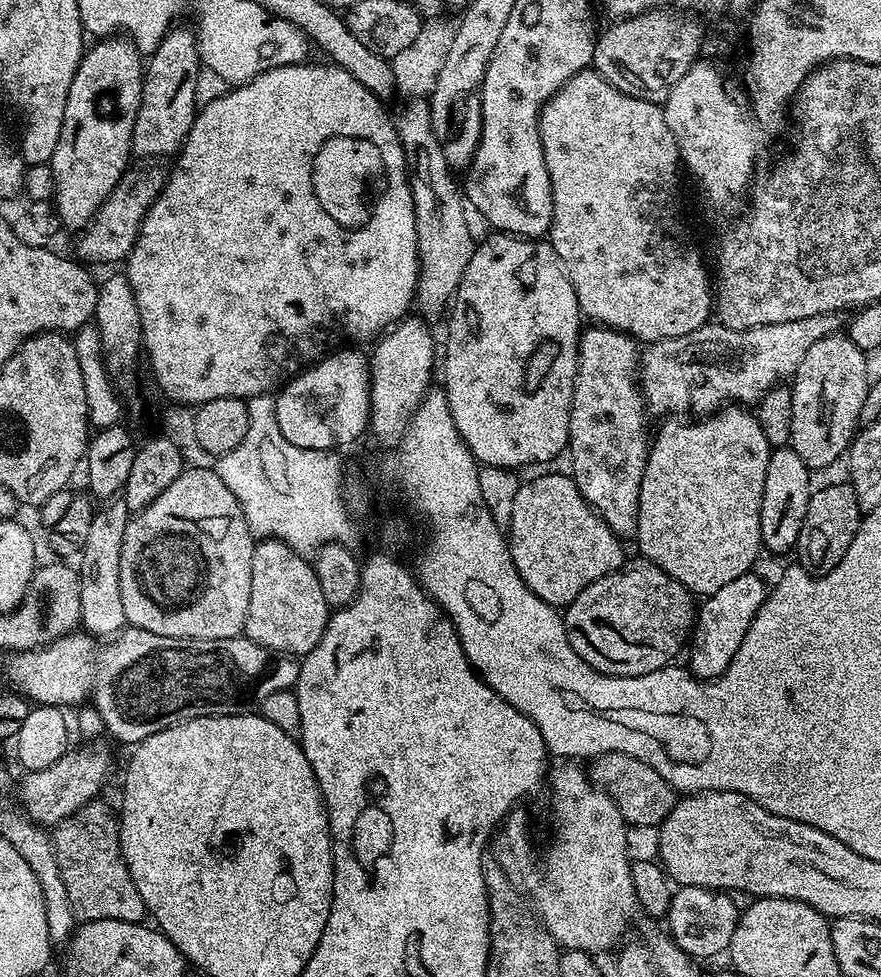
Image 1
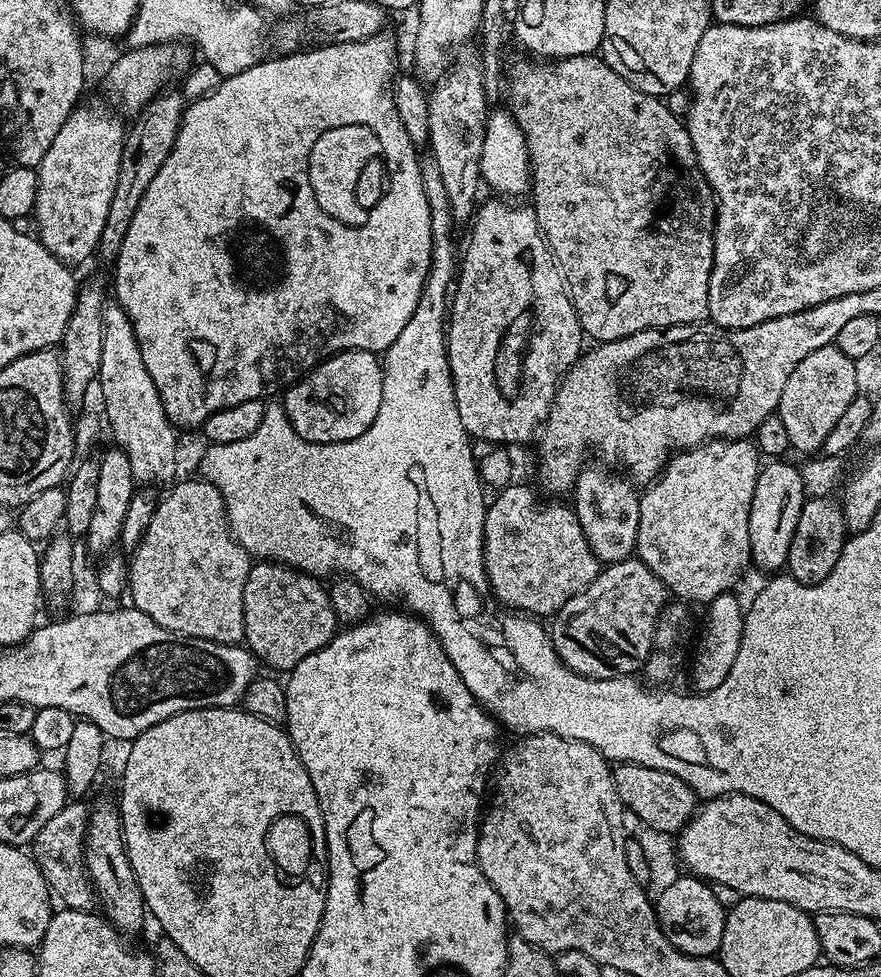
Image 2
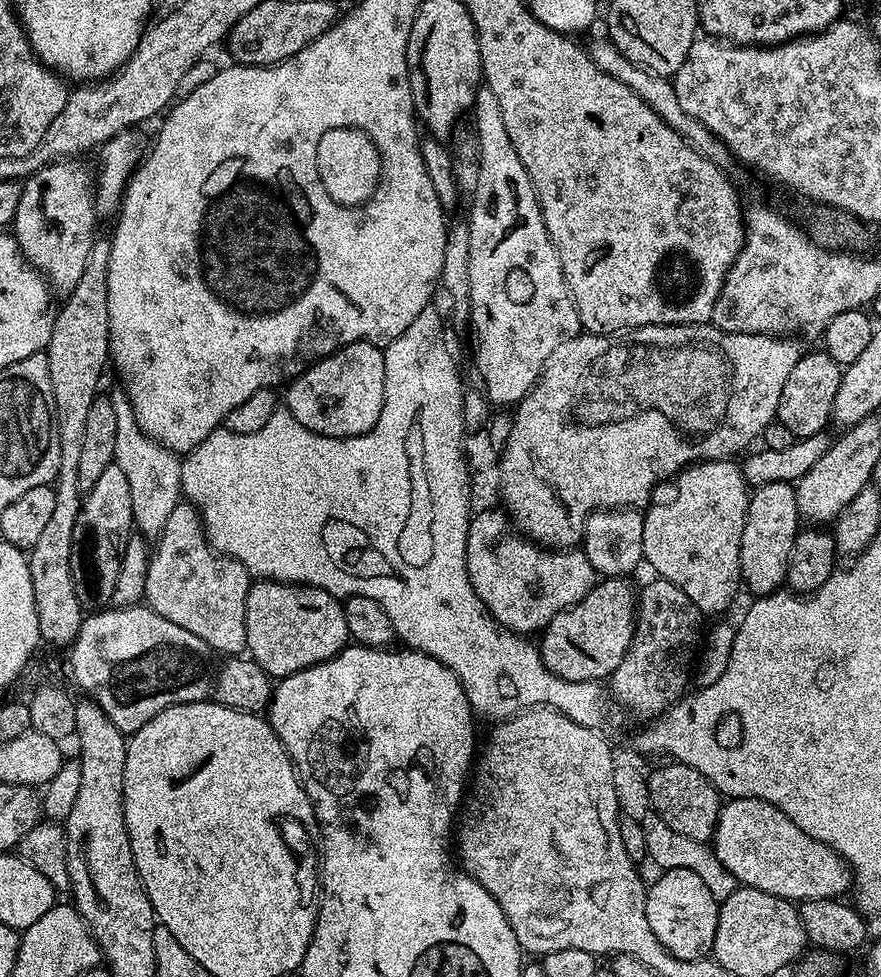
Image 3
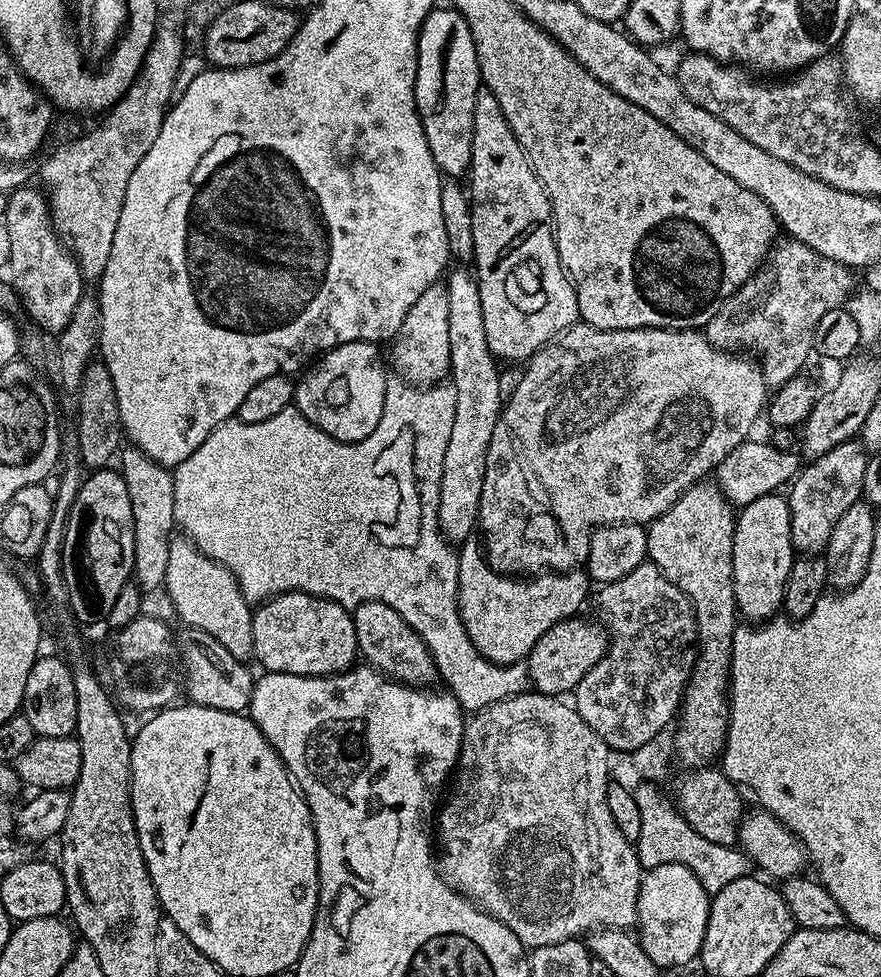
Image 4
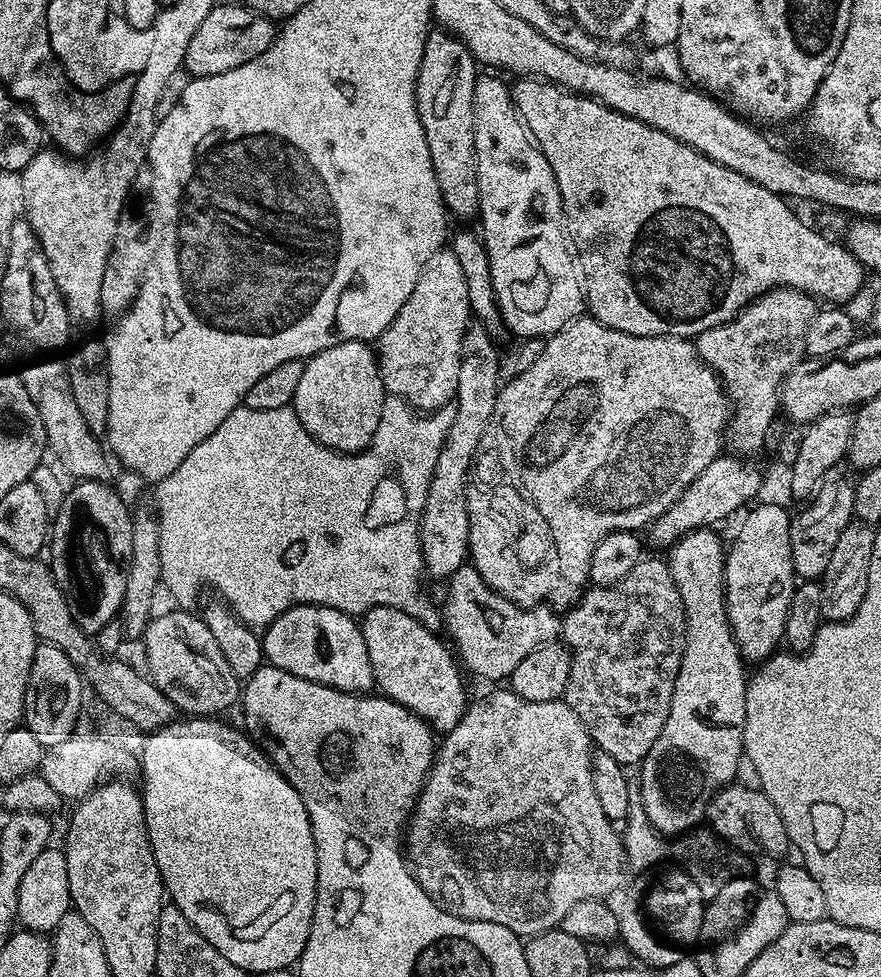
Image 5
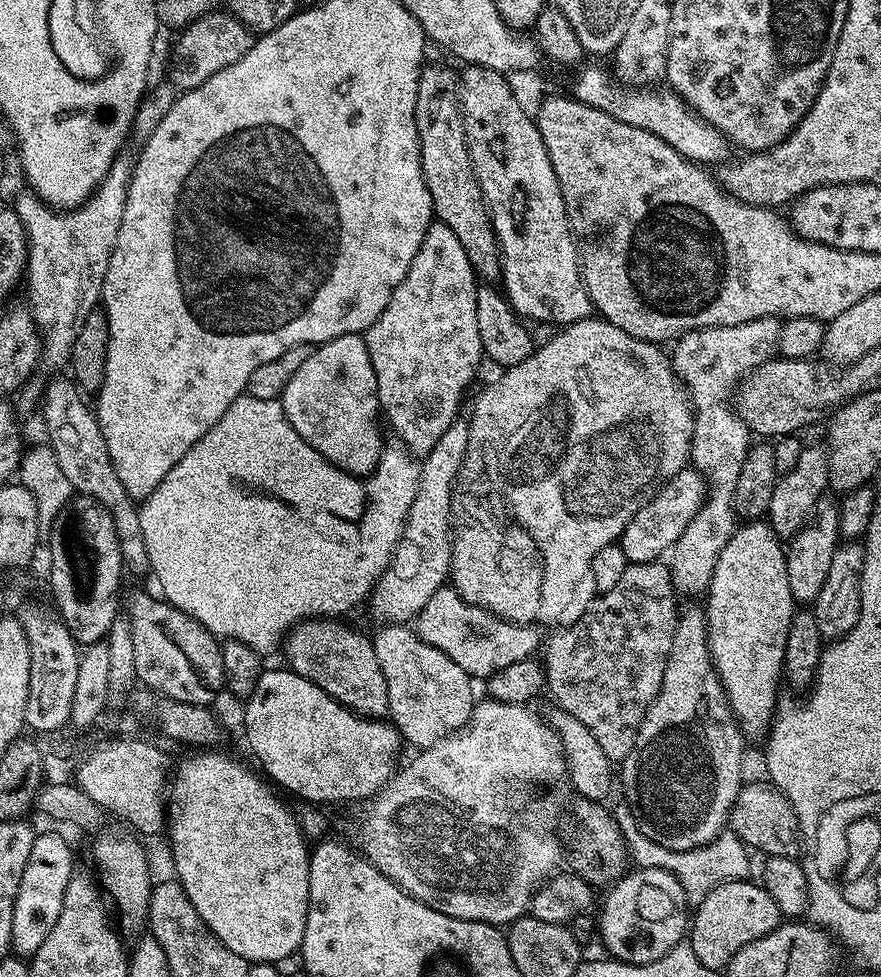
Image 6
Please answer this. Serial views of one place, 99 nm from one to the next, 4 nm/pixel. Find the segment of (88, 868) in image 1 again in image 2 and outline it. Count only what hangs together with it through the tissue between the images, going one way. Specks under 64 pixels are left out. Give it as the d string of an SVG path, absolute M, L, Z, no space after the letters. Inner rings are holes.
M69 802L64 805L32 840L31 859L35 860L48 883L48 891L63 907L91 909L94 904L92 881L84 867L84 835L88 829L89 805L84 802Z

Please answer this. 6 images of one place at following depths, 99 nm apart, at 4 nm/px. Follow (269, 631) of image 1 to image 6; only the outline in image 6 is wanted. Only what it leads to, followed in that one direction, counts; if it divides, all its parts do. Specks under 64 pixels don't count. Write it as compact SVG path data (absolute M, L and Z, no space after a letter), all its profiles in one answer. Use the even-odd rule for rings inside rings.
M317 618L297 624L286 637L288 664L291 671L314 682L337 702L365 718L388 716L386 678L382 678L382 666L378 666L378 654L374 654L371 639L352 628L343 628L332 618Z

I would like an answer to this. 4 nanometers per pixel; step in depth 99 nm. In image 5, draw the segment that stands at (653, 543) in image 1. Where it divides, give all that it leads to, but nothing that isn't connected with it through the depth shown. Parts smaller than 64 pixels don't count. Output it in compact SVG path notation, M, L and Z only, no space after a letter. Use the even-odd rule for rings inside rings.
M702 527L696 529L694 532L688 532L685 536L680 537L679 540L676 541L671 547L667 549L666 554L666 563L668 569L670 570L670 574L674 578L674 582L678 586L678 594L682 598L682 606L684 607L684 657L682 658L682 662L680 663L680 673L678 674L678 678L676 679L676 685L674 686L674 694L672 695L672 701L670 702L670 710L668 711L668 717L666 718L666 722L662 726L662 734L658 734L658 738L654 738L654 746L650 746L650 750L644 756L644 759L640 761L638 765L638 771L640 771L640 792L638 788L638 803L646 810L646 818L649 820L654 827L656 827L656 831L660 833L661 836L665 838L676 838L681 834L688 834L693 831L692 828L695 826L699 820L703 821L705 817L708 815L708 801L712 799L713 796L716 795L717 792L720 791L721 788L727 788L729 784L733 783L737 779L736 771L740 768L740 760L742 764L742 757L744 756L744 715L746 714L746 671L744 672L744 667L746 667L745 661L742 659L740 654L740 648L736 645L735 638L732 637L732 631L730 630L730 626L728 625L728 615L726 614L726 608L724 606L724 558L726 555L726 544L725 541L720 541L718 537L715 536L715 531L709 530L707 527Z

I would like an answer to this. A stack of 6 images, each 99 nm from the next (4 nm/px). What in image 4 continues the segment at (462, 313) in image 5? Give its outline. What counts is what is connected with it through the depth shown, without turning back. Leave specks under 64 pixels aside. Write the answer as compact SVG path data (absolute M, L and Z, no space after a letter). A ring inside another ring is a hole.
M443 283L431 284L406 314L406 322L391 341L395 371L410 384L427 386L443 381L452 371L450 366L450 302Z

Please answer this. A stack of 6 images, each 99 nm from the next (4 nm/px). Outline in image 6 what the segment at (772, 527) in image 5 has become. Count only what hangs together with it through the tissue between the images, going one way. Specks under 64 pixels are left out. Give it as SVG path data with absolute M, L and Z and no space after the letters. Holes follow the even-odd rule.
M744 522L733 531L714 566L712 581L706 593L707 600L708 649L712 651L712 663L716 666L724 693L728 695L728 705L749 737L763 737L777 715L776 695L780 692L784 674L786 634L790 634L790 622L794 615L790 578L786 578L786 552L771 524Z

